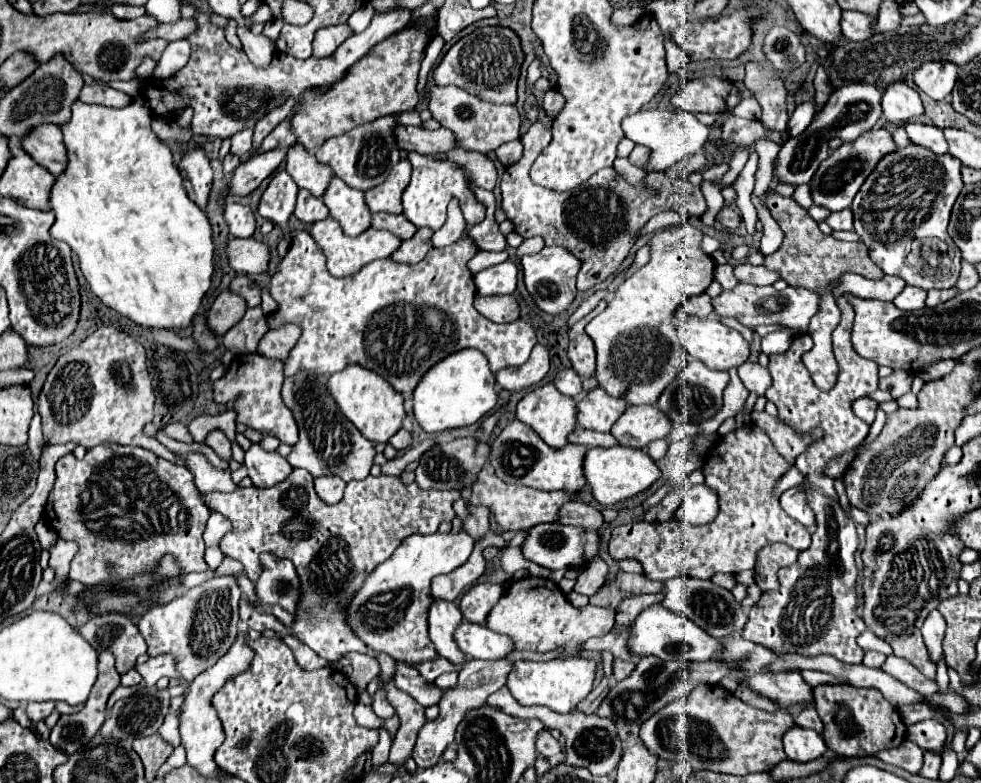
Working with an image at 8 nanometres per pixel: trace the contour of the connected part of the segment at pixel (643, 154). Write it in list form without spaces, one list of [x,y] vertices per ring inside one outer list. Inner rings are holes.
[[[635,146],[633,152],[629,154],[629,162],[645,170],[645,166],[647,166],[647,162],[649,162],[649,148],[645,148],[645,146]]]

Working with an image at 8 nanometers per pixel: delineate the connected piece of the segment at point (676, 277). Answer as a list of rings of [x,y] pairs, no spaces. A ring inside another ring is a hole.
[[[689,222],[681,226],[671,226],[661,232],[655,232],[651,236],[651,260],[639,268],[633,276],[629,276],[613,294],[613,300],[609,300],[607,308],[597,314],[587,324],[587,334],[595,342],[597,350],[597,372],[595,378],[599,386],[615,398],[623,398],[627,404],[631,402],[643,402],[643,404],[655,404],[661,392],[667,388],[669,382],[673,382],[679,372],[687,365],[687,360],[693,358],[681,346],[681,340],[677,340],[681,328],[675,320],[677,308],[691,296],[703,294],[709,284],[713,282],[715,274],[715,262],[709,254],[701,248],[703,232]]]

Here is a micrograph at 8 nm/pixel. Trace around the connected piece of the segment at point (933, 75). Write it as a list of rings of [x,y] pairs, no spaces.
[[[927,62],[913,72],[913,80],[927,96],[943,100],[957,82],[957,66],[949,62]]]

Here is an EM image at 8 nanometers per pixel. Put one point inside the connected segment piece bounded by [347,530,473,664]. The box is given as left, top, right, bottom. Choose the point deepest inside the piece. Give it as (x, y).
(389, 612)

